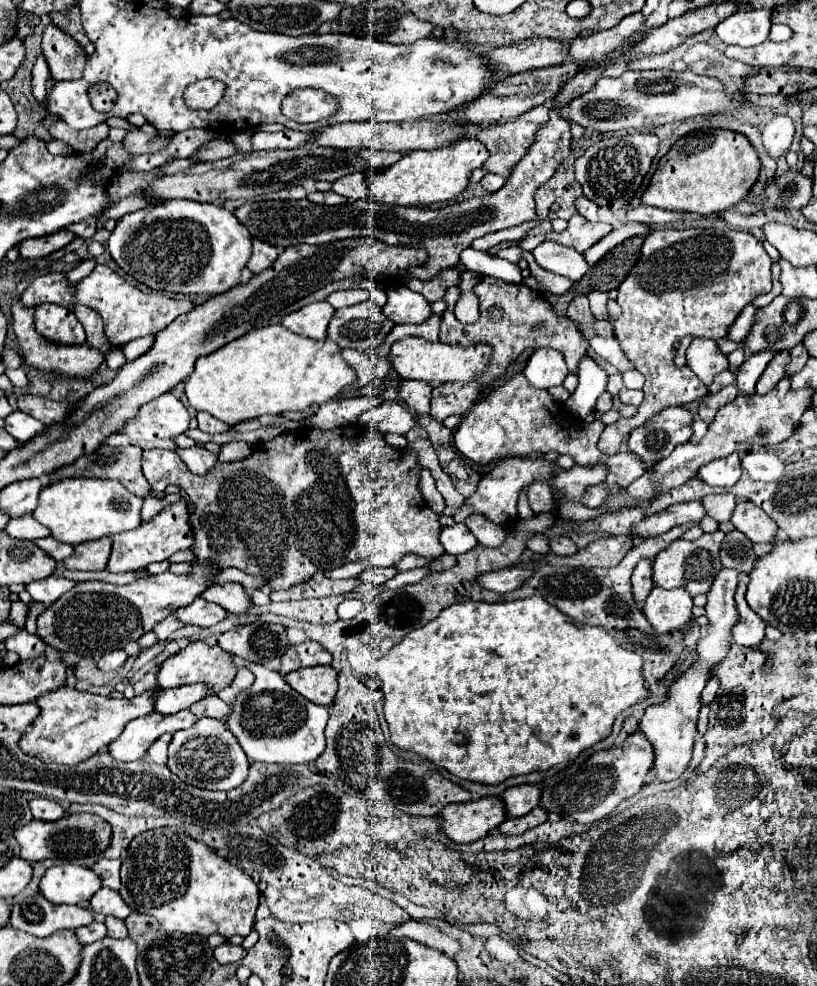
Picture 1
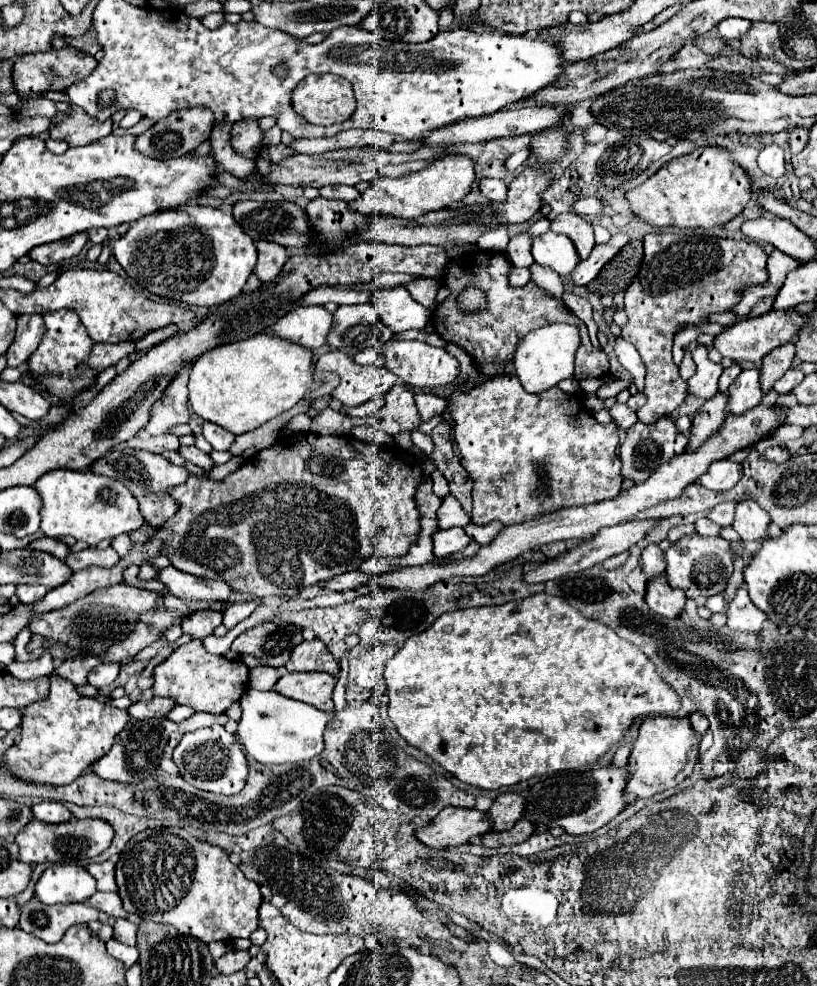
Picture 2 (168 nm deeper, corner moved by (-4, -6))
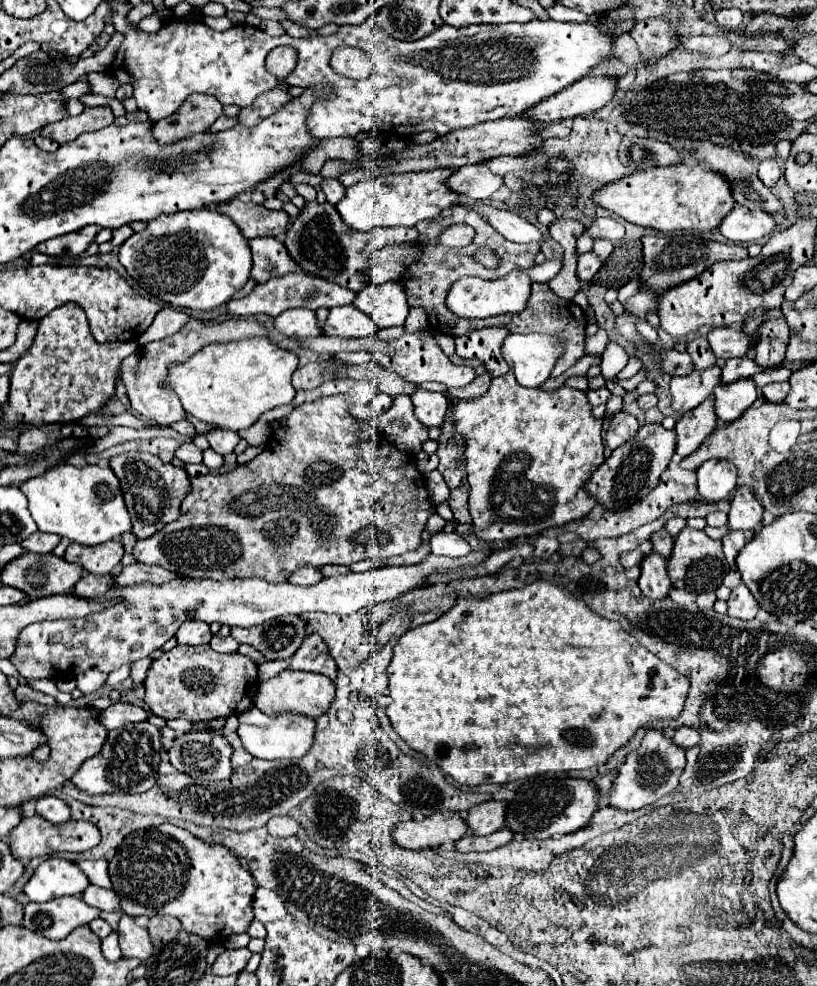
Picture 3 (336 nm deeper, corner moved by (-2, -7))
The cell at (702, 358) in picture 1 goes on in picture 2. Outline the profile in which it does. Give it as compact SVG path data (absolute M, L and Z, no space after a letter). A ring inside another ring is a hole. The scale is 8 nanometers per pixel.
M698 346L692 352L692 358L696 362L696 374L688 380L688 390L692 396L708 400L718 394L718 378L724 368L708 358L706 346Z

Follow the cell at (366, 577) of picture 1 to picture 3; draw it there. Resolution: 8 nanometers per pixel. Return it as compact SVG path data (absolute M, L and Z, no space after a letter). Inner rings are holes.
M300 567L298 571L294 571L288 577L288 581L294 585L312 585L312 583L318 583L320 579L322 579L322 575L314 567Z

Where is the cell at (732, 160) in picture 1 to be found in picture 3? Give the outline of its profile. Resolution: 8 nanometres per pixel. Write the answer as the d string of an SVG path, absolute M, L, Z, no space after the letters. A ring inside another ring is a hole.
M700 165L652 167L636 171L594 191L592 201L634 225L650 227L662 233L680 229L712 231L720 225L720 219L724 219L724 215L728 215L728 211L736 205L724 179L720 179L720 175L714 171L704 171Z

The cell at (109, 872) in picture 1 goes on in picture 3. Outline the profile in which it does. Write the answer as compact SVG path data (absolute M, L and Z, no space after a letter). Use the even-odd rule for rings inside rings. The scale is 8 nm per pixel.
M104 859L100 861L80 861L78 867L86 873L90 883L96 883L100 887L110 887L110 877L108 877L108 863Z

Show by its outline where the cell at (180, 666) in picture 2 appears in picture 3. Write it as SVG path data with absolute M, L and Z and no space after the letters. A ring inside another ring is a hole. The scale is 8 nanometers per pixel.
M176 645L152 661L146 681L144 703L162 719L212 721L240 715L254 705L258 689L258 665L240 653L216 653L210 645Z

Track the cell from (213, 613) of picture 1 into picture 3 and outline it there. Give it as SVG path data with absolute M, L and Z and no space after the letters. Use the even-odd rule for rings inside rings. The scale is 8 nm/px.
M186 621L178 633L176 639L180 645L202 645L202 643L210 643L212 635L210 635L210 627L206 623L200 621Z

